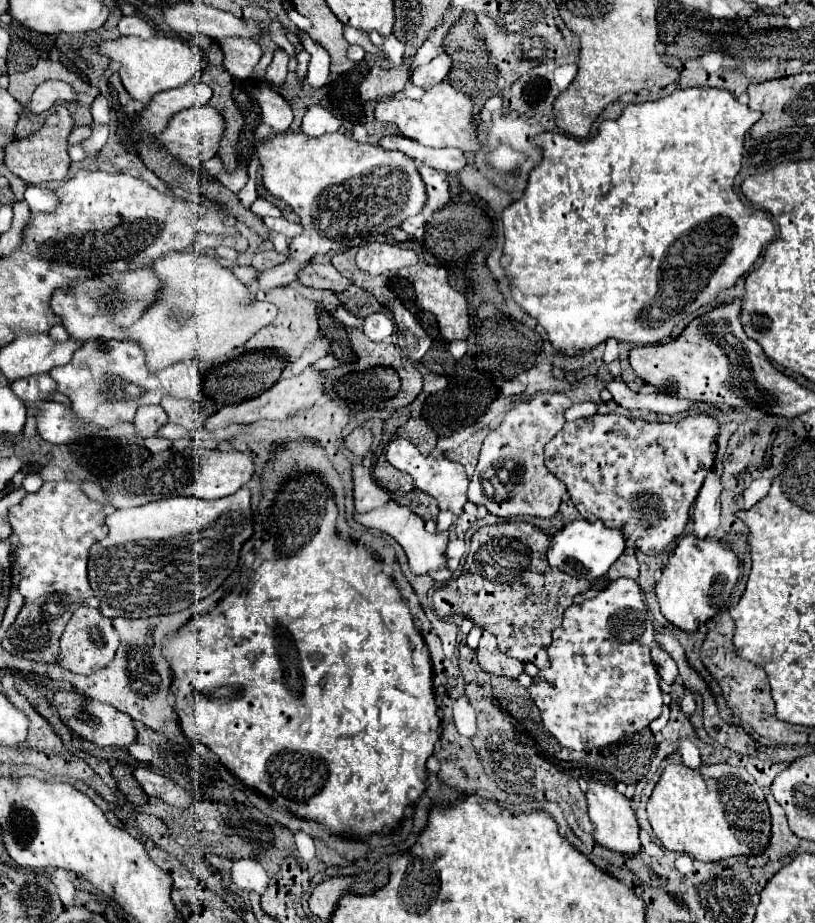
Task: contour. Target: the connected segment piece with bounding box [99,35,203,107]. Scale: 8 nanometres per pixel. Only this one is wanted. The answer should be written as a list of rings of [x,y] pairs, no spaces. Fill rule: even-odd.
[[[157,35],[151,39],[119,37],[115,41],[101,43],[99,51],[103,55],[107,55],[111,61],[121,63],[119,75],[121,75],[121,81],[123,81],[127,93],[133,99],[141,101],[145,107],[151,103],[153,95],[185,85],[203,69],[201,55],[197,55],[189,45],[185,45],[173,37],[165,37],[165,35]]]

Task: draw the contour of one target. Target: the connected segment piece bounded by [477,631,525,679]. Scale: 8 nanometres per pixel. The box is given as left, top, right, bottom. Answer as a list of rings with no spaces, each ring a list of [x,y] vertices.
[[[483,631],[481,643],[477,647],[477,661],[487,673],[513,677],[513,679],[517,679],[523,673],[523,667],[525,667],[525,663],[511,659],[505,653],[501,653],[501,649],[495,643],[493,633],[489,633],[489,631]]]

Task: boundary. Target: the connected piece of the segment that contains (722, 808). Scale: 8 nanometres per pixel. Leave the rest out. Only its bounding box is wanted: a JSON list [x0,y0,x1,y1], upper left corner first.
[647,763,769,861]

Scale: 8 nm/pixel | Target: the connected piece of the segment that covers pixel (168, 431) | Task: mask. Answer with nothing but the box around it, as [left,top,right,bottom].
[157,423,190,441]

